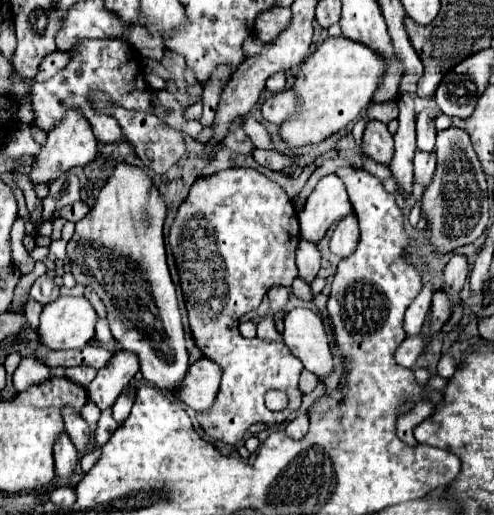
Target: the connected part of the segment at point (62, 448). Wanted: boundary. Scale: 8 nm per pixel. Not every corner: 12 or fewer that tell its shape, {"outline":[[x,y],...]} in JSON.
{"outline":[[65,431],[55,441],[55,471],[69,477],[79,463],[77,449]]}

